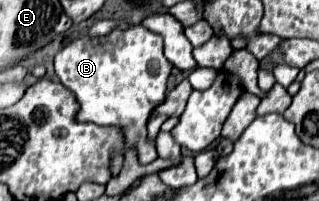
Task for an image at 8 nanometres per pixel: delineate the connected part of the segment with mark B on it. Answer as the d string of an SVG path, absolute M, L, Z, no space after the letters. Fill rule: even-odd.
M133 25L127 31L111 31L105 37L75 39L55 55L55 73L59 81L75 93L81 105L79 119L123 129L125 145L121 153L111 159L111 177L119 175L125 151L131 147L137 149L141 165L157 159L155 143L147 139L145 125L155 107L165 101L165 87L171 69L173 67L163 55L163 39L143 25Z

